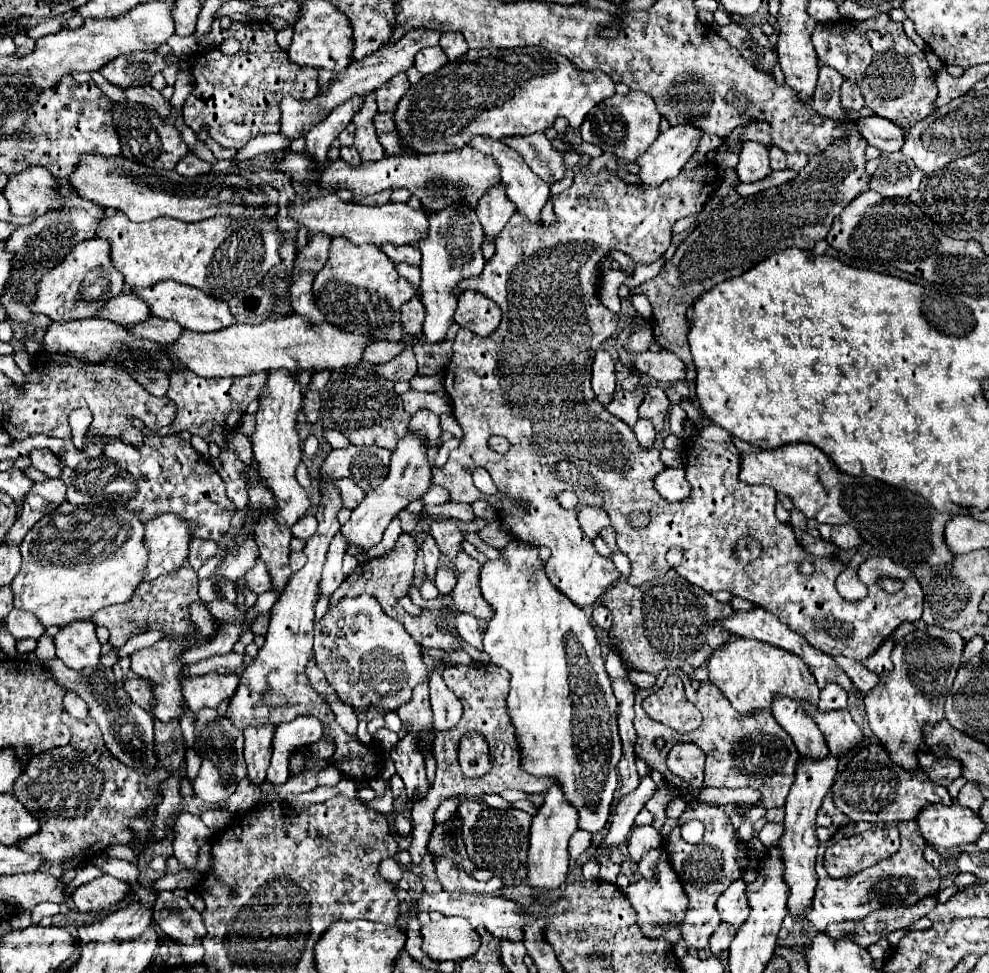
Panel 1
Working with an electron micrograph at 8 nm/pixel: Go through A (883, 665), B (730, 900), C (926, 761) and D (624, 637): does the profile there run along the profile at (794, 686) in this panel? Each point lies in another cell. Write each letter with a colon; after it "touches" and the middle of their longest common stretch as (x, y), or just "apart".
A: apart
B: apart
C: apart
D: touches (717, 647)

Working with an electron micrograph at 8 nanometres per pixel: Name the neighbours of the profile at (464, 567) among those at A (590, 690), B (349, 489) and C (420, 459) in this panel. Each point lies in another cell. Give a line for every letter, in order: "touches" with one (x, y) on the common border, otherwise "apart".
A: touches (483, 595)
B: apart
C: apart

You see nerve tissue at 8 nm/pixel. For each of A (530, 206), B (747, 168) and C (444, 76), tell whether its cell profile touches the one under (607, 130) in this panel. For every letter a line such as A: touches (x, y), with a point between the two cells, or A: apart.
A: apart
B: apart
C: touches (594, 107)

